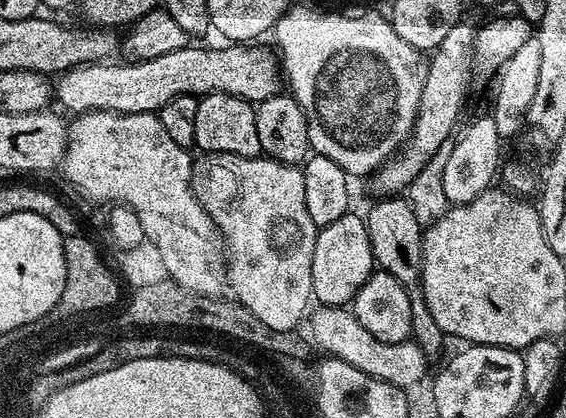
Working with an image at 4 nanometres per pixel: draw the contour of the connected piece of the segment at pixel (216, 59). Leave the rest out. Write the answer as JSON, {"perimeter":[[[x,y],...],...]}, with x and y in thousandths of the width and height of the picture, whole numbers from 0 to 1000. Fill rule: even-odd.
{"perimeter":[[[334,105],[322,112],[314,124],[293,124],[293,134],[272,134],[256,148],[231,146],[223,158],[191,158],[198,153],[150,153],[147,158],[133,158],[127,167],[115,167],[97,189],[95,196],[95,234],[102,246],[108,244],[117,261],[127,263],[129,275],[154,273],[159,263],[193,263],[194,268],[208,268],[210,273],[276,273],[288,254],[300,249],[300,239],[307,239],[314,230],[329,230],[330,225],[345,225],[359,230],[364,225],[405,225],[406,230],[420,230],[431,234],[436,244],[458,249],[468,244],[482,225],[496,222],[498,215],[498,151],[486,117],[459,110],[466,105],[396,105],[390,120],[366,120],[360,110],[345,110]]]}

